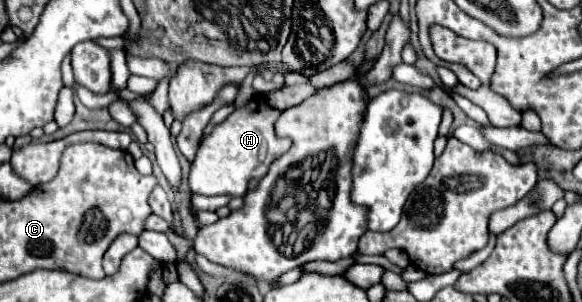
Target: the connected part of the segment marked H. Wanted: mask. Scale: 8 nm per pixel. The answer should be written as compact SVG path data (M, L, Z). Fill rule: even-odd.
M254 97L248 105L230 113L214 131L200 143L198 153L190 165L188 185L200 195L230 195L242 197L250 179L260 179L274 157L280 157L290 147L290 141L278 139L274 133L274 121L280 111L266 105L264 97Z

